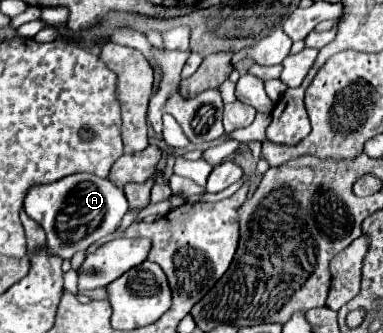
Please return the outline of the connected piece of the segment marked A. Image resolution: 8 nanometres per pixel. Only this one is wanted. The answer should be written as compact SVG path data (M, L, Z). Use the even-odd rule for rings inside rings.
M75 173L53 183L33 185L25 195L25 213L45 229L47 245L63 259L113 233L127 209L123 189L91 173Z

